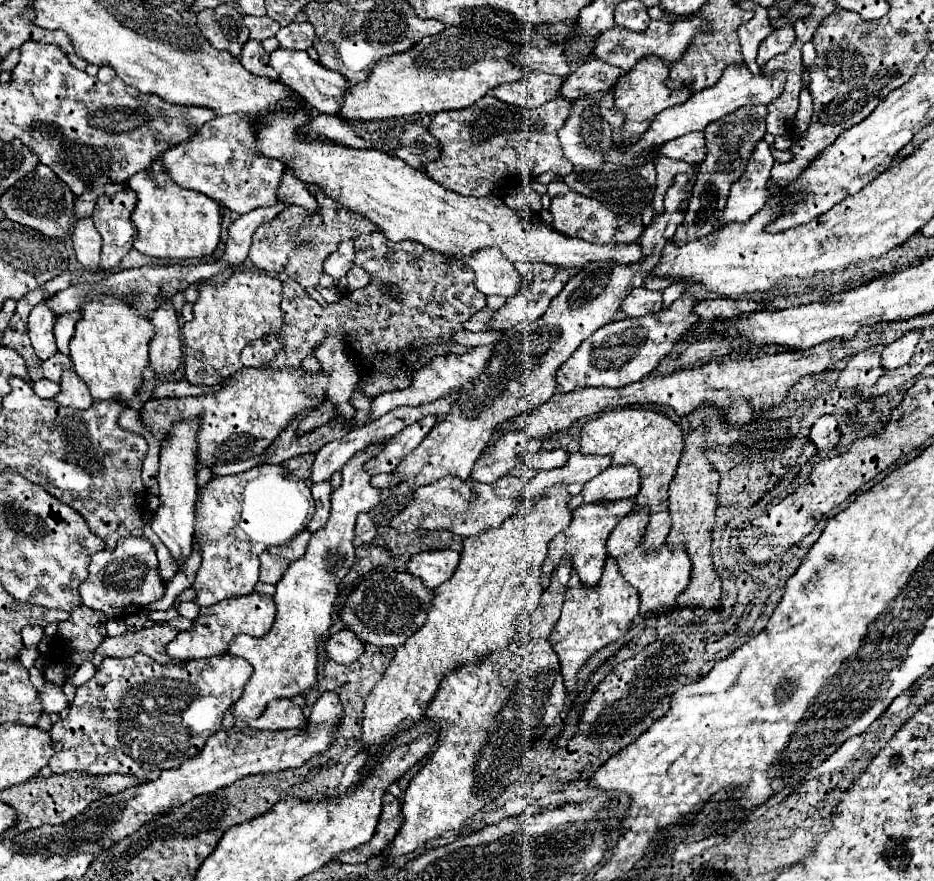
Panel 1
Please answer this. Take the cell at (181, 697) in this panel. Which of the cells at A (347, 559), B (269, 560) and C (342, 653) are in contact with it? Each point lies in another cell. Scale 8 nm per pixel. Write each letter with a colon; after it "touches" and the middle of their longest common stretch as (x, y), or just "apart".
A: touches (249, 677)
B: apart
C: apart

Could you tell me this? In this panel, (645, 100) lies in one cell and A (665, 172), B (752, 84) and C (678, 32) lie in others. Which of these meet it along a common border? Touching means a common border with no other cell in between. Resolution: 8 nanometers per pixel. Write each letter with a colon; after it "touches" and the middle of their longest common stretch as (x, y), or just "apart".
A: apart
B: touches (658, 114)
C: touches (644, 58)

